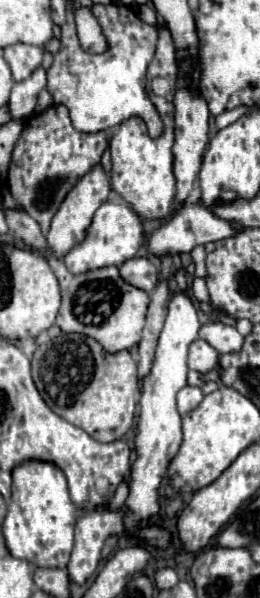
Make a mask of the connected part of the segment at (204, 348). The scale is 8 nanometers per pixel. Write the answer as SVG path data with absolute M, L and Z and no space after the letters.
M194 340L188 352L188 368L200 374L208 374L210 370L218 368L218 352L206 340Z

